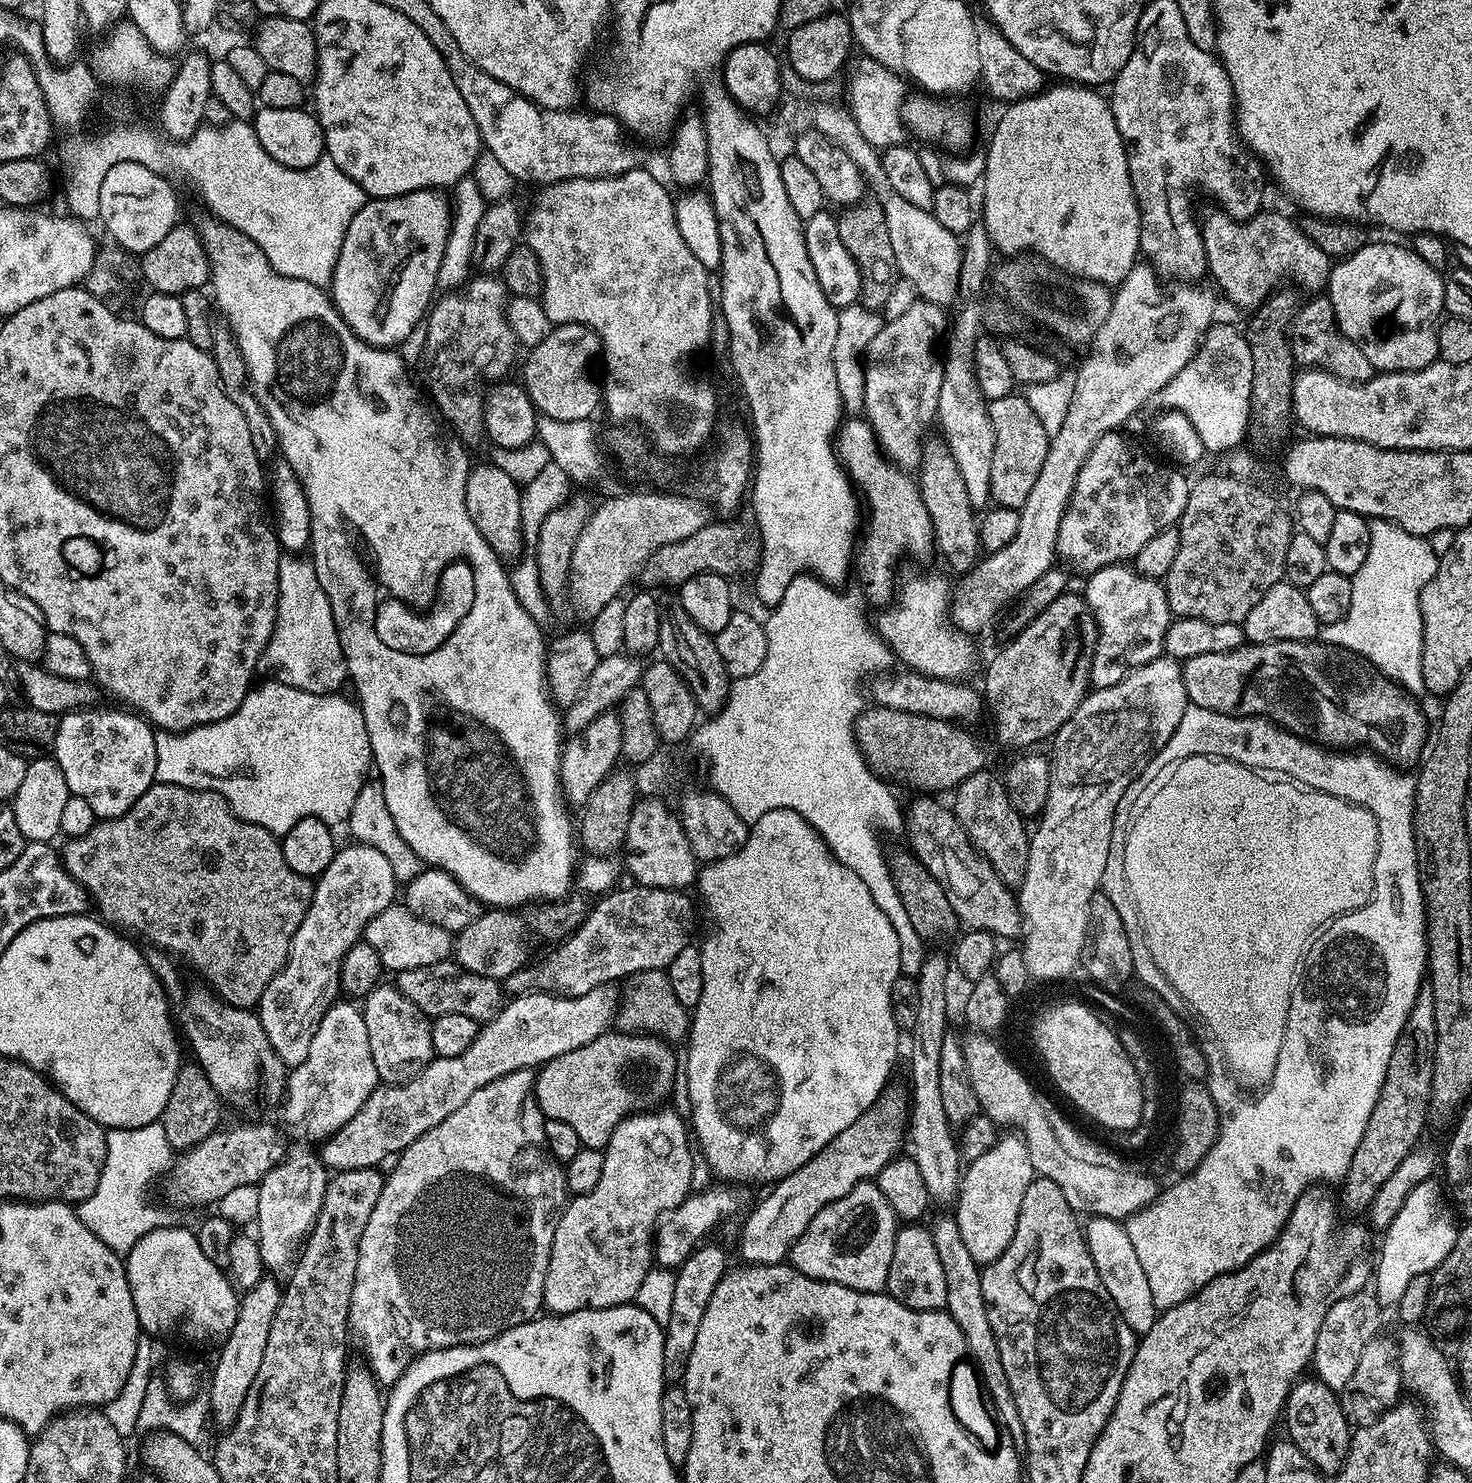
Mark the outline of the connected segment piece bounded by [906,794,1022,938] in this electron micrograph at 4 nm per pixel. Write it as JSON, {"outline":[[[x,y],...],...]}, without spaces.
{"outline":[[[921,795],[921,800],[916,800],[912,805],[907,805],[906,820],[908,816],[908,840],[911,851],[930,870],[930,874],[940,883],[942,890],[946,890],[946,898],[950,898],[950,906],[954,906],[954,914],[957,921],[965,929],[974,932],[989,932],[991,936],[1003,938],[1003,936],[1019,937],[1022,932],[1022,917],[1018,896],[1009,885],[993,870],[992,865],[976,851],[976,847],[968,840],[966,830],[956,820],[956,813],[951,807],[943,808],[939,799],[931,795]]]}

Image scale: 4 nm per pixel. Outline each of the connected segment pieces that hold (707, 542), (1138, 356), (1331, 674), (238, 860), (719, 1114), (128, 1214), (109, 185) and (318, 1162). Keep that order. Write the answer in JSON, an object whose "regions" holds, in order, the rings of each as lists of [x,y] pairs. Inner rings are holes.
{"regions":[[[[720,522],[705,524],[698,534],[690,534],[682,542],[674,542],[662,546],[642,569],[642,577],[648,584],[673,584],[679,586],[685,584],[694,574],[713,572],[719,576],[735,578],[739,572],[755,573],[760,566],[760,537],[751,527],[744,524],[728,524],[732,522]]],[[[1138,262],[1115,289],[1110,310],[1095,325],[1096,333],[1093,336],[1091,333],[1092,349],[1089,350],[1088,357],[1081,362],[1080,369],[1072,380],[1072,397],[1070,406],[1066,410],[1066,418],[1062,418],[1062,430],[1058,430],[1058,434],[1050,437],[1046,450],[1046,462],[1042,462],[1042,470],[1034,482],[1034,487],[1030,489],[1026,502],[1018,509],[1020,513],[1018,534],[1010,538],[1010,542],[1002,546],[1002,550],[985,555],[971,572],[965,572],[959,577],[960,585],[958,583],[955,585],[950,615],[953,624],[961,632],[977,634],[976,632],[982,631],[995,618],[996,611],[1011,596],[1021,597],[1030,586],[1034,586],[1034,582],[1038,582],[1038,578],[1042,578],[1042,574],[1046,574],[1046,570],[1054,567],[1058,560],[1056,554],[1058,526],[1062,526],[1062,514],[1066,514],[1066,506],[1070,502],[1070,494],[1074,490],[1078,470],[1082,470],[1082,462],[1086,462],[1098,438],[1102,438],[1107,432],[1123,429],[1125,427],[1123,424],[1147,400],[1151,401],[1156,393],[1194,358],[1208,328],[1217,319],[1217,293],[1211,287],[1210,289],[1191,288],[1188,285],[1191,283],[1184,282],[1181,283],[1184,284],[1181,288],[1164,293],[1159,279],[1161,280],[1161,277],[1151,264]]],[[[1319,638],[1269,644],[1245,642],[1241,648],[1222,654],[1198,654],[1198,658],[1183,661],[1182,667],[1186,694],[1195,707],[1231,716],[1262,716],[1297,734],[1307,733],[1309,724],[1311,735],[1333,750],[1356,750],[1363,746],[1389,764],[1408,766],[1404,764],[1415,765],[1421,759],[1430,740],[1430,724],[1428,728],[1423,710],[1409,693],[1392,680],[1374,674],[1368,661],[1357,652],[1325,644]]],[[[153,783],[152,787],[146,790],[146,794],[142,794],[142,798],[138,798],[138,802],[134,802],[134,806],[126,810],[126,814],[113,820],[100,820],[86,834],[71,837],[67,843],[68,845],[62,848],[64,868],[88,892],[91,903],[97,908],[95,911],[99,919],[133,937],[141,936],[142,939],[148,940],[144,942],[151,947],[161,948],[162,951],[179,958],[185,965],[188,963],[194,971],[200,972],[201,978],[205,980],[203,983],[211,991],[235,1008],[252,1010],[259,1005],[266,986],[270,986],[272,979],[280,973],[280,969],[287,962],[294,934],[298,926],[302,926],[302,918],[306,918],[306,910],[312,901],[313,881],[290,870],[290,865],[286,863],[286,858],[282,854],[282,843],[278,836],[263,829],[262,826],[247,824],[245,820],[238,819],[226,802],[226,798],[222,798],[216,792],[197,792],[195,788]]],[[[770,810],[770,814],[762,814],[762,818],[758,818],[756,823],[748,829],[748,837],[746,842],[734,854],[730,854],[730,858],[722,858],[721,860],[713,860],[705,863],[698,872],[698,889],[700,888],[700,896],[704,899],[704,908],[708,911],[708,916],[712,919],[712,929],[708,932],[704,944],[699,945],[702,954],[702,998],[698,1002],[698,1006],[690,1016],[690,1031],[686,1041],[688,1048],[688,1100],[692,1103],[692,1120],[690,1116],[690,1128],[694,1133],[695,1143],[704,1151],[704,1156],[708,1159],[708,1164],[712,1167],[712,1172],[721,1181],[727,1182],[732,1186],[745,1186],[744,1184],[764,1184],[784,1179],[784,1177],[797,1172],[798,1169],[810,1162],[816,1157],[817,1152],[823,1152],[832,1140],[838,1134],[842,1134],[842,1130],[846,1130],[850,1125],[864,1115],[881,1099],[880,1091],[884,1088],[884,1083],[892,1076],[892,1067],[896,1064],[896,1047],[900,1044],[902,1033],[894,1022],[894,1014],[892,1013],[892,1003],[890,1002],[890,994],[892,987],[897,978],[902,974],[900,971],[900,957],[902,949],[900,946],[900,935],[896,932],[896,927],[890,922],[887,911],[882,907],[878,896],[872,893],[873,889],[866,882],[862,882],[862,878],[858,878],[855,868],[848,868],[842,862],[838,862],[832,852],[824,844],[813,828],[806,822],[806,818],[802,818],[794,810]]],[[[163,1123],[137,1128],[109,1128],[106,1138],[106,1162],[98,1186],[90,1198],[80,1201],[78,1215],[110,1250],[127,1254],[146,1234],[155,1228],[171,1228],[174,1220],[167,1207],[159,1208],[148,1201],[148,1187],[167,1173],[174,1163],[174,1149],[166,1138]]],[[[120,162],[106,172],[102,183],[101,212],[99,219],[104,222],[104,228],[109,232],[111,239],[120,247],[125,248],[133,254],[143,254],[158,246],[166,234],[178,222],[176,216],[180,212],[180,204],[176,201],[176,192],[173,181],[166,177],[159,176],[148,170],[138,162]]],[[[289,1151],[260,1180],[254,1232],[259,1239],[262,1262],[269,1273],[287,1273],[291,1269],[298,1251],[318,1218],[329,1179],[329,1169],[325,1168],[323,1160],[315,1151]]]]}

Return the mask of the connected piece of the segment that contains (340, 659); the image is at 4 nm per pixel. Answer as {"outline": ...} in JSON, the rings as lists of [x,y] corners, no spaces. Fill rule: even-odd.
{"outline":[[[284,554],[278,566],[278,614],[274,634],[262,657],[272,671],[271,679],[312,694],[339,693],[348,680],[348,667],[342,654],[330,598],[318,582],[311,559],[300,554]]]}

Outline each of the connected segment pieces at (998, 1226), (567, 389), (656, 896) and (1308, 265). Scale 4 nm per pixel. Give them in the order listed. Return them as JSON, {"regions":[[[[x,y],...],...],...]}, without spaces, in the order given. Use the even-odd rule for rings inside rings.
{"regions":[[[[1019,1134],[1001,1135],[990,1150],[979,1153],[972,1165],[965,1167],[960,1182],[960,1194],[954,1205],[954,1215],[958,1230],[962,1230],[962,1242],[966,1242],[966,1250],[970,1250],[970,1258],[978,1265],[992,1264],[1004,1253],[1014,1238],[1014,1230],[1018,1226],[1018,1214],[1022,1210],[1022,1198],[1026,1194],[1026,1186],[1034,1178],[1032,1163],[1024,1137]]],[[[557,324],[542,342],[527,353],[522,385],[528,392],[537,413],[560,422],[575,423],[595,417],[596,407],[602,404],[602,388],[592,381],[588,367],[596,355],[602,352],[600,335],[585,324]]],[[[631,886],[632,888],[617,887],[615,890],[599,897],[596,904],[591,905],[590,911],[585,915],[580,927],[571,933],[552,954],[552,956],[538,968],[525,966],[519,968],[513,976],[508,977],[506,988],[509,993],[523,994],[533,990],[537,992],[550,992],[553,996],[581,996],[590,994],[603,984],[616,984],[625,978],[631,978],[637,972],[659,968],[667,970],[670,962],[678,958],[684,948],[693,943],[692,927],[696,924],[696,908],[692,905],[689,893],[675,888],[645,888]]],[[[1213,210],[1208,221],[1203,221],[1200,236],[1204,240],[1208,272],[1216,279],[1215,287],[1222,296],[1224,291],[1225,298],[1236,308],[1259,308],[1261,302],[1285,282],[1291,282],[1300,290],[1305,288],[1308,294],[1328,287],[1328,275],[1332,273],[1330,258],[1302,234],[1295,219],[1280,212],[1261,210],[1249,220],[1235,220]]]]}

